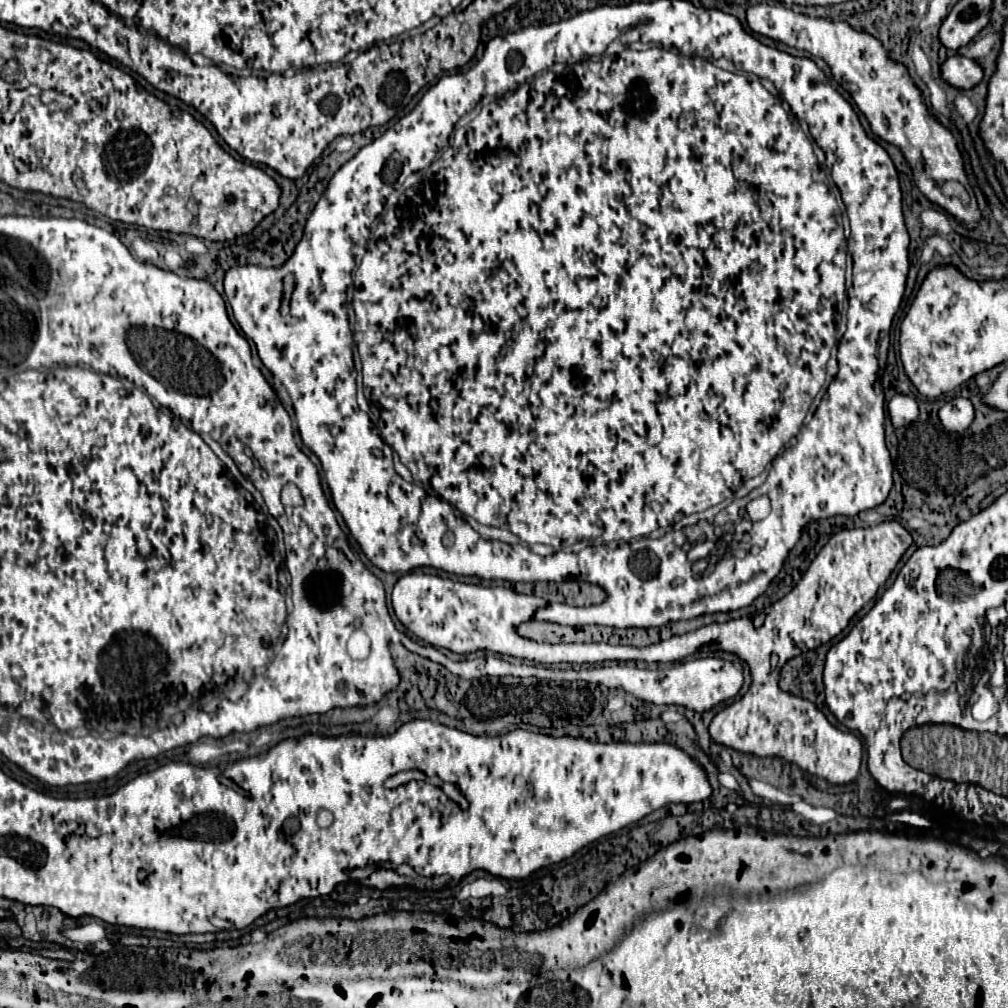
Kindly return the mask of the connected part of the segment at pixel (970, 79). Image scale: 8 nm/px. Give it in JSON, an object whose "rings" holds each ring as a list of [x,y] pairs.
{"rings":[[[950,56],[940,66],[940,70],[942,78],[958,90],[968,90],[982,80],[982,68],[972,58],[966,56]]]}

